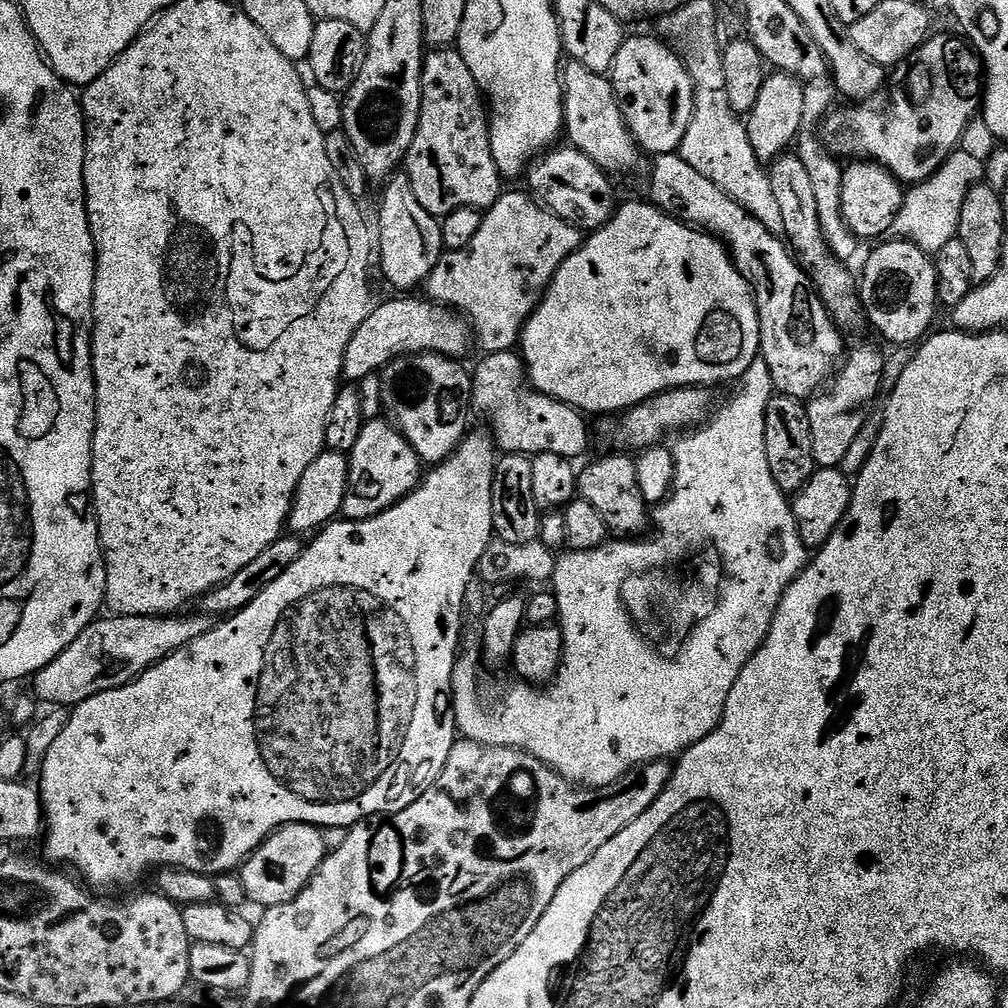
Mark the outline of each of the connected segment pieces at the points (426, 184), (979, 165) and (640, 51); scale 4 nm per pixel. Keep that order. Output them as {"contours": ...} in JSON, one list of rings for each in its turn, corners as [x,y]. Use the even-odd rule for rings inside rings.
{"contours":[[[[449,46],[429,51],[425,55],[422,70],[420,121],[406,157],[406,175],[410,186],[414,186],[414,198],[422,202],[422,210],[437,218],[449,216],[454,210],[463,208],[486,210],[502,195],[502,177],[494,162],[489,131],[490,116],[480,87],[478,82],[474,82],[474,74],[470,74],[470,66],[466,66],[459,50]]],[[[956,149],[944,160],[943,166],[928,180],[913,185],[904,195],[904,204],[892,224],[893,239],[908,240],[924,252],[940,252],[948,242],[957,237],[958,222],[961,221],[962,205],[971,185],[983,181],[986,164],[981,158]]],[[[629,35],[610,73],[612,89],[632,137],[645,153],[670,154],[679,149],[694,114],[694,86],[687,63],[667,48],[663,39]]]]}

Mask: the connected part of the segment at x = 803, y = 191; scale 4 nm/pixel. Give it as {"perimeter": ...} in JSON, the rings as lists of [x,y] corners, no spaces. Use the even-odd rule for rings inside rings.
{"perimeter":[[[785,154],[776,159],[768,168],[770,190],[774,190],[774,202],[779,203],[784,233],[791,251],[798,257],[801,268],[810,270],[810,283],[820,295],[824,309],[832,315],[832,321],[841,331],[854,331],[865,327],[864,304],[860,300],[857,277],[845,261],[833,255],[824,236],[822,220],[818,212],[818,196],[814,194],[813,183],[802,158],[796,154]]]}

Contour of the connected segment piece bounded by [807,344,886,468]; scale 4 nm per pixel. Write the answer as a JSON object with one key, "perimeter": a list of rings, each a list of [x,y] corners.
{"perimeter":[[[858,345],[853,352],[851,349],[847,353],[842,367],[835,373],[837,376],[832,389],[830,384],[823,394],[817,394],[807,401],[810,439],[814,445],[814,462],[817,468],[840,468],[843,460],[851,454],[852,447],[868,420],[872,403],[881,395],[879,387],[885,359],[885,353],[880,353],[874,345]]]}

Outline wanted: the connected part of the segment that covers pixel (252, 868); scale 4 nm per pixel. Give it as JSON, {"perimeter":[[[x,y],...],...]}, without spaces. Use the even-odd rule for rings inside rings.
{"perimeter":[[[283,824],[255,848],[239,869],[240,883],[249,901],[261,909],[294,902],[303,888],[314,878],[329,850],[321,829],[314,824]]]}

